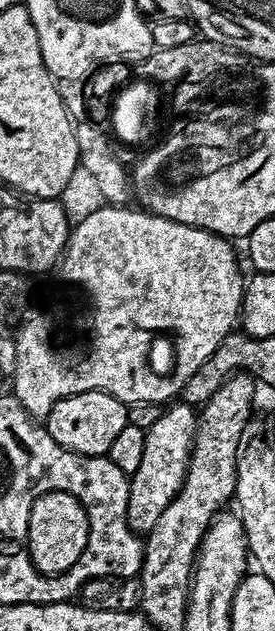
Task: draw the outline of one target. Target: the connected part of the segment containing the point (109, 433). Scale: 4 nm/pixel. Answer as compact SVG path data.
M94 389L88 393L72 393L61 399L49 411L45 418L45 427L49 435L61 447L86 457L102 457L113 447L113 439L129 423L128 406L123 405L117 398L108 393Z

